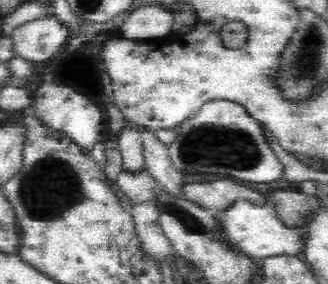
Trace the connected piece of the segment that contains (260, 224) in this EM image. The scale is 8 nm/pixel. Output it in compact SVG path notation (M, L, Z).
M238 200L234 205L219 211L220 224L230 244L236 244L246 255L254 259L289 255L296 257L306 247L306 237L301 229L287 226L277 215L273 203L264 205Z

